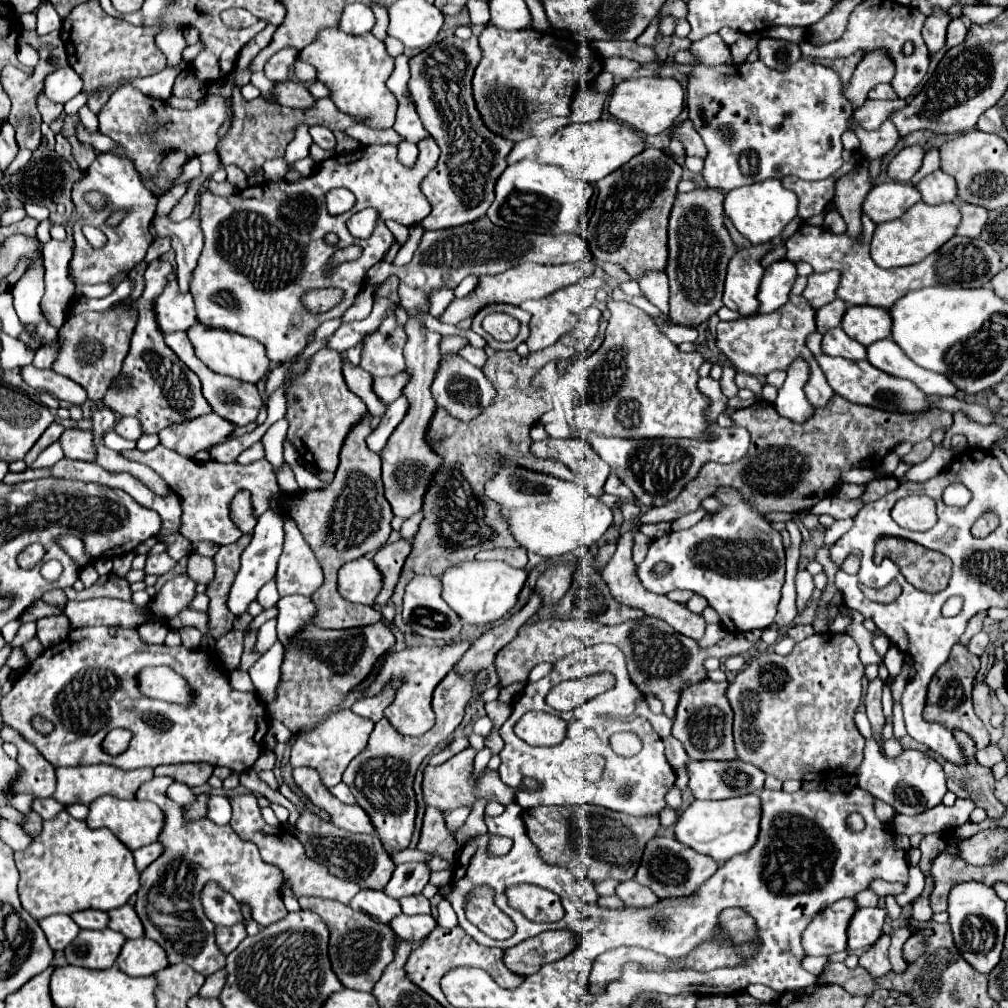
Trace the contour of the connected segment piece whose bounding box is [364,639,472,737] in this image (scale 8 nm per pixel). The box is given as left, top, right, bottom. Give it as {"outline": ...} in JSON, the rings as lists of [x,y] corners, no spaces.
{"outline":[[[462,639],[444,647],[426,647],[426,645],[418,645],[418,647],[406,647],[402,651],[394,651],[388,653],[388,657],[384,659],[376,679],[364,689],[364,697],[378,697],[386,683],[392,677],[400,677],[402,683],[396,689],[396,697],[394,701],[386,707],[384,717],[398,729],[398,733],[402,735],[424,735],[428,729],[432,729],[434,725],[434,711],[430,707],[432,701],[432,691],[434,687],[442,681],[442,677],[456,665],[456,661],[470,649],[472,641]]]}

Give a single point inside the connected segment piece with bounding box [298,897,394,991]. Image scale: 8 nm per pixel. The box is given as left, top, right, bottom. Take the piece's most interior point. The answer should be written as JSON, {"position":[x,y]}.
{"position":[359,949]}

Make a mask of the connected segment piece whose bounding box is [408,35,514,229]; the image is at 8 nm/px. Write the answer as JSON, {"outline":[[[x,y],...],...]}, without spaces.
{"outline":[[[450,35],[418,53],[408,63],[412,73],[408,89],[416,111],[426,131],[442,149],[436,169],[422,181],[422,193],[432,205],[432,213],[422,221],[424,229],[448,229],[486,215],[494,201],[496,179],[508,167],[506,159],[514,149],[514,141],[508,141],[486,127],[476,107],[472,77],[480,59],[482,49],[476,37],[462,41]]]}

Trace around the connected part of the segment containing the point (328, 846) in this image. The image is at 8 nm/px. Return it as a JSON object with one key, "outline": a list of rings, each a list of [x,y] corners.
{"outline":[[[308,811],[302,813],[302,817],[296,823],[296,829],[296,837],[304,845],[304,851],[310,859],[326,865],[332,875],[358,883],[364,889],[384,889],[392,877],[392,871],[396,869],[376,835],[360,835],[338,829]]]}

